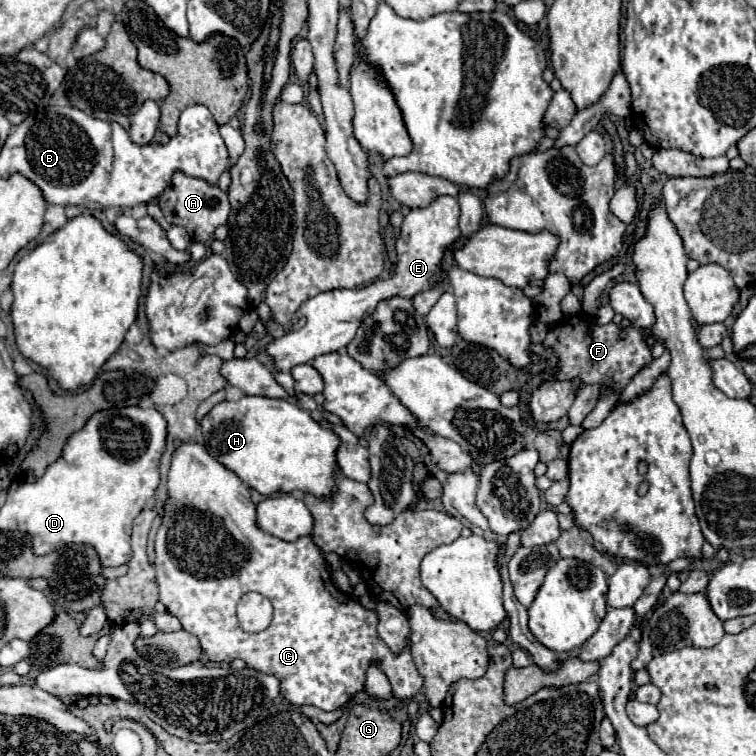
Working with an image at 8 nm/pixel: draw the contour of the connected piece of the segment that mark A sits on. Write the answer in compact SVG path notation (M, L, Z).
M175 173L171 185L163 191L163 195L157 199L159 207L165 215L165 219L171 225L181 225L187 229L191 239L203 241L209 245L213 241L213 233L219 225L227 223L229 217L229 199L227 193L221 191L217 185L209 185L207 181L195 179L195 177L185 177L185 173Z

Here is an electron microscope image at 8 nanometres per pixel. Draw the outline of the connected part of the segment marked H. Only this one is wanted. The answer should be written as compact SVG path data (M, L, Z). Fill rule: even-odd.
M245 395L239 401L221 401L203 417L201 431L207 453L227 469L237 473L241 481L245 481L261 495L303 491L303 493L313 493L315 497L329 497L329 493L333 493L333 477L335 477L333 453L337 451L339 445L337 435L321 427L297 403L285 399L251 397L251 395Z

